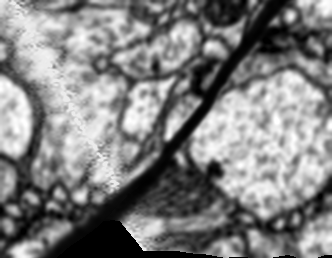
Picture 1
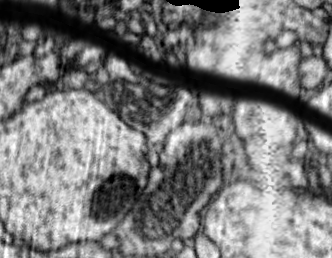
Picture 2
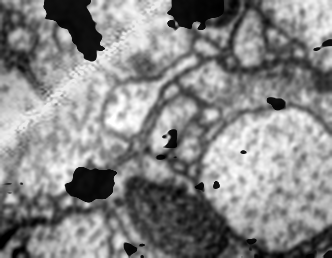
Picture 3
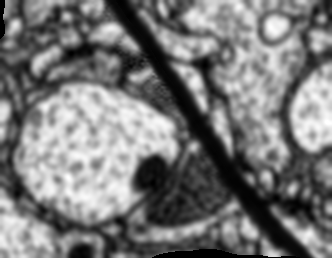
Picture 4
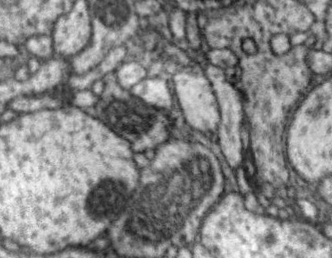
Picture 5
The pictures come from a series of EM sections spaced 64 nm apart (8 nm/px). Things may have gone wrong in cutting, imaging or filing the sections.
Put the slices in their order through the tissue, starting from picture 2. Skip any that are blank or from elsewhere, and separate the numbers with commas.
2, 5, 4, 1, 3

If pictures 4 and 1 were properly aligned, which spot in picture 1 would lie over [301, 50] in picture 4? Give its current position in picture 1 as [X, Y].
[16, 59]

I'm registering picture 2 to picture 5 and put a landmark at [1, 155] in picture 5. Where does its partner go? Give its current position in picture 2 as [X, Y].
[12, 147]

